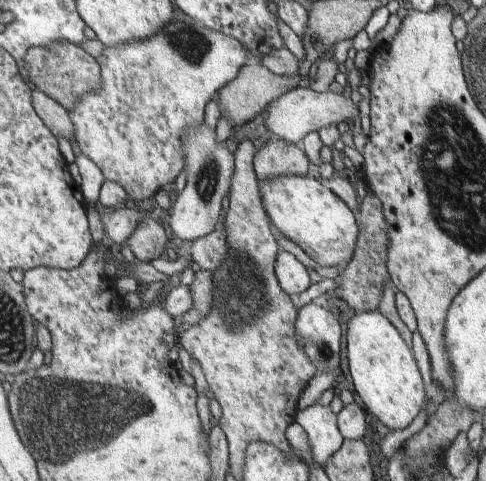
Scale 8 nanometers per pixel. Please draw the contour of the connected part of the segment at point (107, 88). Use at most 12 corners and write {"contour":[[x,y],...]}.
{"contour":[[202,22],[107,47],[69,111],[147,204],[250,50]]}

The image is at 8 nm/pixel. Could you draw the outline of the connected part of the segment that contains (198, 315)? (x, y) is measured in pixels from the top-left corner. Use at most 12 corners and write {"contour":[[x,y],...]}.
{"contour":[[200,269],[191,284],[193,308],[184,314],[198,325],[214,306],[214,271]]}

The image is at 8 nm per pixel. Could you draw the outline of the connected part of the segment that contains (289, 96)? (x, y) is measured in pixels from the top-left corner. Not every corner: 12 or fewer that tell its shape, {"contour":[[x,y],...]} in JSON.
{"contour":[[308,86],[269,106],[265,124],[301,144],[359,116],[350,97]]}

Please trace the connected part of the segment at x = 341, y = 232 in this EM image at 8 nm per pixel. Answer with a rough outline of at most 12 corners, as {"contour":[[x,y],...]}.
{"contour":[[325,182],[261,184],[272,224],[321,266],[347,268],[360,235]]}

